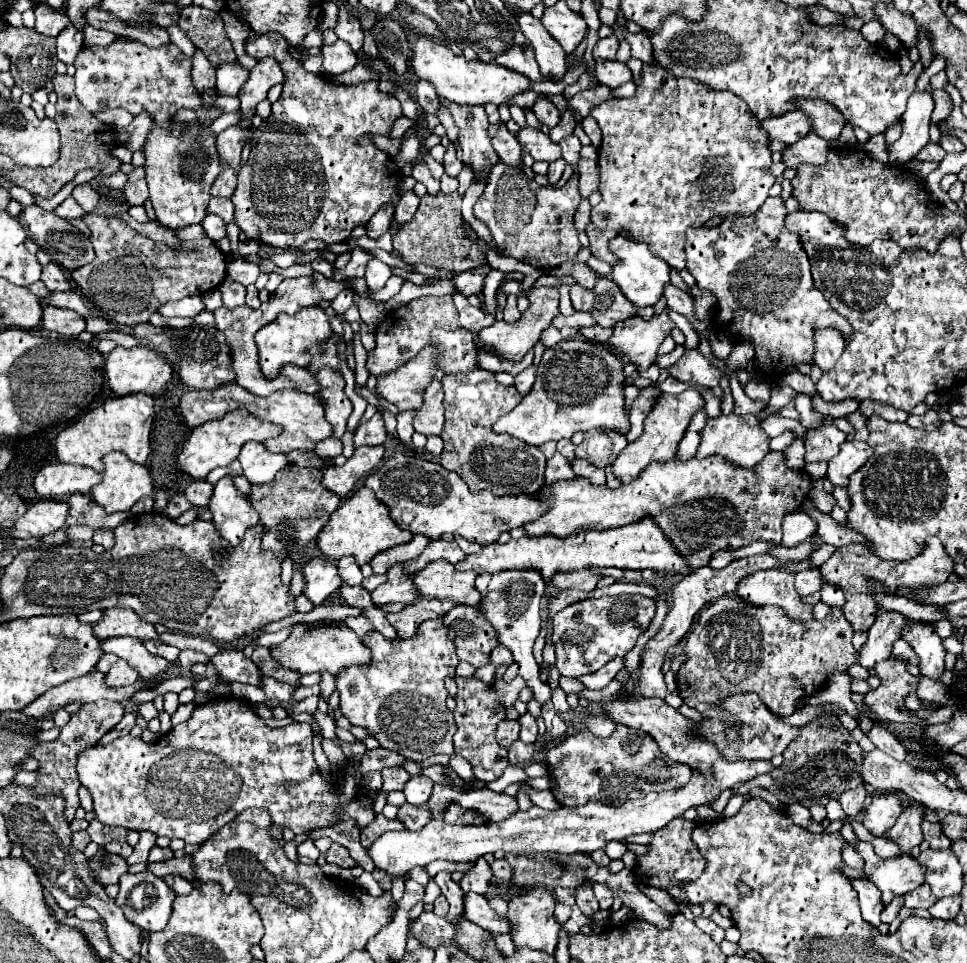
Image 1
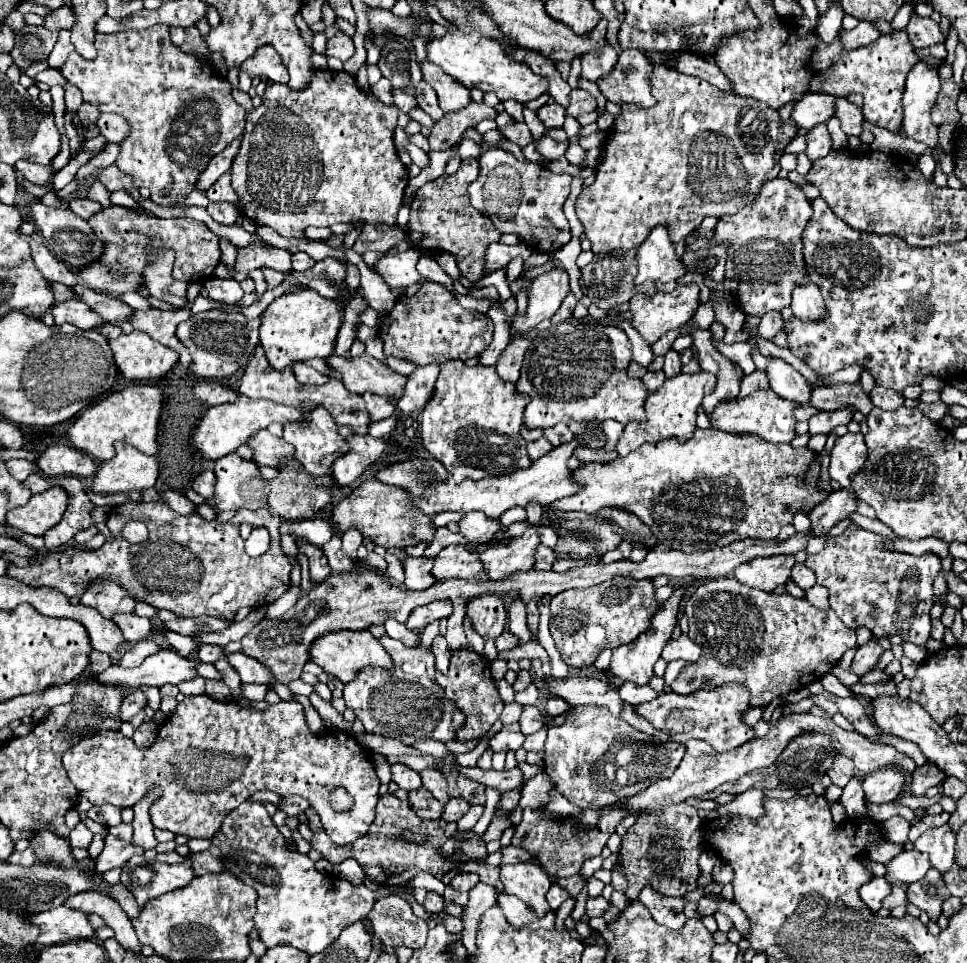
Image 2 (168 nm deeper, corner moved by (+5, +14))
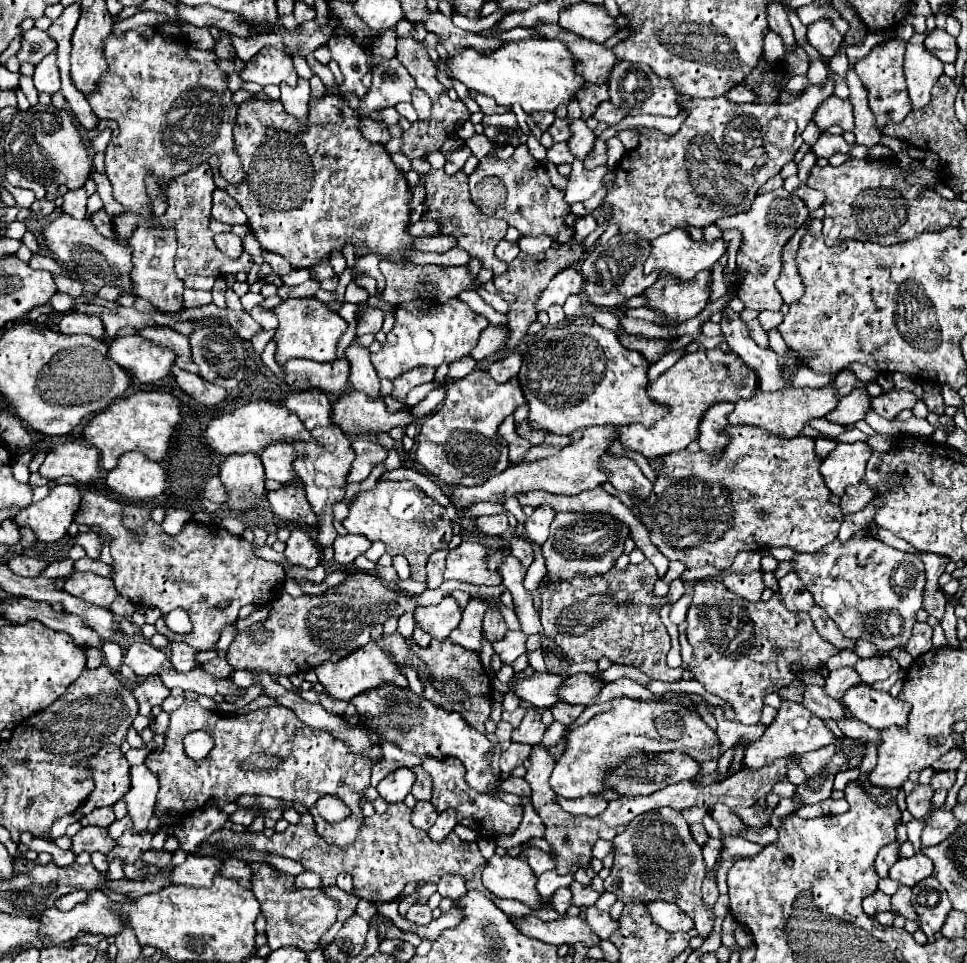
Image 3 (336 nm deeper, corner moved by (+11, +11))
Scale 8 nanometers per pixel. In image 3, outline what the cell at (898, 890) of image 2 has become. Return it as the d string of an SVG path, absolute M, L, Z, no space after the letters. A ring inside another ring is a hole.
M901 885L899 891L891 897L891 905L893 905L893 911L895 911L895 913L903 915L905 919L911 919L911 921L919 923L917 913L915 913L915 909L913 909L913 905L911 905L911 889L909 889L909 887L903 887L903 885Z

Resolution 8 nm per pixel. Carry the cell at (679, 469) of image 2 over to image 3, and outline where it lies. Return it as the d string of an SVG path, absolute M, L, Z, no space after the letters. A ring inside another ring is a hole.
M729 425L727 427L727 433L731 437L729 445L725 447L725 451L721 453L719 457L719 463L711 463L711 457L705 453L705 451L697 451L697 453L689 453L689 451L679 451L679 453L669 453L663 457L665 461L665 473L659 473L655 485L653 485L653 493L649 497L649 501L641 503L637 501L639 505L639 511L641 511L641 521L643 525L649 529L651 533L651 541L659 547L659 551L669 559L669 561L681 561L687 569L695 569L695 567L703 567L703 565L713 565L715 569L729 569L735 555L741 553L741 551L761 551L761 549L771 549L771 547L791 547L795 549L797 553L815 553L819 551L821 547L829 545L835 541L837 537L837 531L843 523L843 513L839 509L839 505L833 505L829 501L831 493L819 473L819 465L823 461L823 457L819 457L815 453L815 439L811 437L805 437L805 435L799 435L799 437L793 437L793 439L785 439L785 437L777 437L765 429L757 429L757 427L741 427L741 425Z

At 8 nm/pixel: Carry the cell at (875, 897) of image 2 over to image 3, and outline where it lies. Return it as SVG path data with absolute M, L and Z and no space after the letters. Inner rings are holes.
M875 891L873 895L869 895L867 899L863 899L863 909L867 915L875 915L879 911L891 911L891 897L887 897L881 891Z

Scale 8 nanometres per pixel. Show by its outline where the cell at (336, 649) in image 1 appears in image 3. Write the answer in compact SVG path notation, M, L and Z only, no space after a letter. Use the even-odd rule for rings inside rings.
M369 641L365 647L357 649L355 653L341 659L339 663L323 663L321 667L315 669L315 673L319 677L319 683L327 689L327 693L341 701L351 701L353 697L357 697L357 693L365 693L369 689L377 689L387 683L393 683L397 687L409 685L405 675L397 669L397 665L393 661L389 661L389 657L377 647L375 641Z

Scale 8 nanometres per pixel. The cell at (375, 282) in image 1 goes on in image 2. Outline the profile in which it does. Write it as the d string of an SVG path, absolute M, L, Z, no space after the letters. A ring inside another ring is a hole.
M405 250L399 252L397 256L385 256L381 260L375 262L373 270L385 280L385 284L389 288L399 288L405 290L407 286L411 286L413 282L425 280L423 276L419 276L419 272L415 270L417 258L419 258L419 250Z

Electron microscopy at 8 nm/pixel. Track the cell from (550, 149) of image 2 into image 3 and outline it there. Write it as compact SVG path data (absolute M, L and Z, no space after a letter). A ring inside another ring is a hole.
M555 143L549 151L547 151L547 161L551 161L553 165L561 165L561 163L573 163L575 155L569 153L567 143Z

